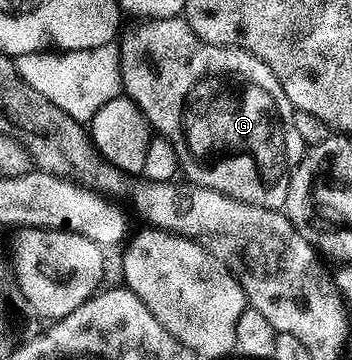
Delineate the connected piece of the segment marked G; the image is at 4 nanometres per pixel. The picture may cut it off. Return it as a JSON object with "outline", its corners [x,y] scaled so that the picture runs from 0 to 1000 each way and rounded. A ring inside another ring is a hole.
{"outline":[[[517,44],[432,50],[395,58],[381,69],[392,72],[375,75],[372,83],[349,81],[330,117],[341,144],[347,247],[355,269],[372,272],[389,289],[429,353],[457,381],[480,389],[489,411],[500,411],[514,481],[531,483],[543,494],[537,503],[551,517],[585,517],[597,528],[622,528],[628,539],[645,539],[653,550],[673,550],[679,561],[702,561],[719,572],[747,572],[764,583],[801,583],[813,569],[813,547],[818,544],[824,478],[841,467],[841,456],[858,442],[864,408],[852,375],[844,372],[841,356],[830,347],[835,294],[818,278],[818,267],[807,267],[807,244],[795,244],[795,222],[784,222],[784,211],[773,211],[773,189],[761,189],[761,178],[750,178],[750,167],[739,167],[716,144],[685,139],[676,128],[616,128],[568,111],[568,100],[557,100],[557,89],[545,89],[545,78]]]}

